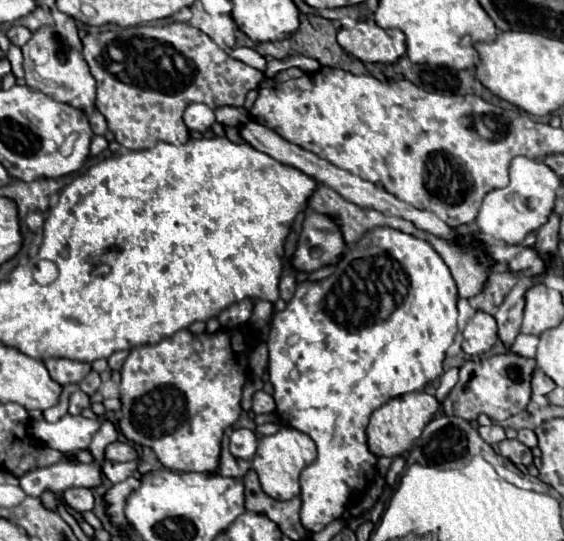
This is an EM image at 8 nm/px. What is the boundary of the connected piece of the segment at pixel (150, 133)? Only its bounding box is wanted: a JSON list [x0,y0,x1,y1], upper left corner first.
[84,24,264,150]

